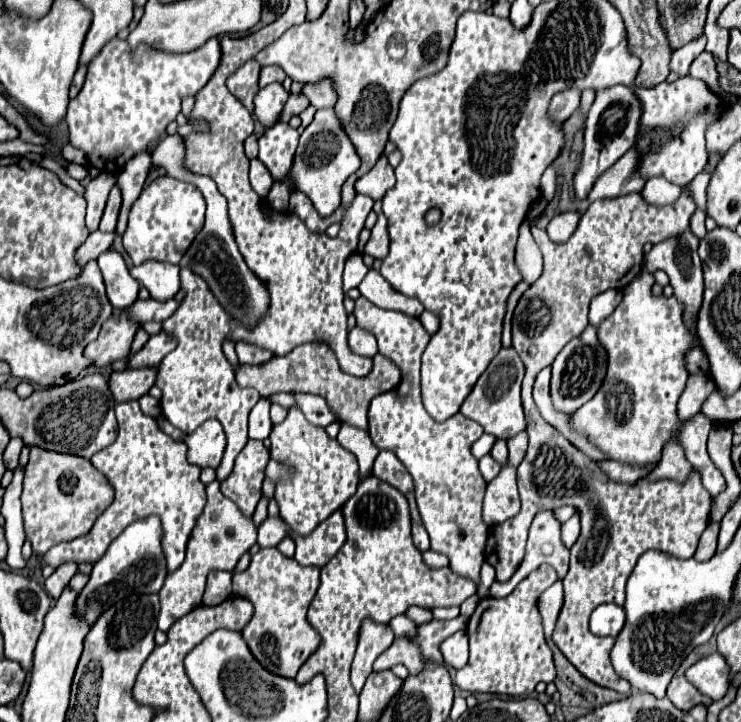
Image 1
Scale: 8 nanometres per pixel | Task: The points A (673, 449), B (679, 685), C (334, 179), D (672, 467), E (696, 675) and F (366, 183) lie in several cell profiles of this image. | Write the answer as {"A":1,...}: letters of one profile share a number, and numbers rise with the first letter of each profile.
{"A":1,"B":2,"C":3,"D":1,"E":4,"F":5}

